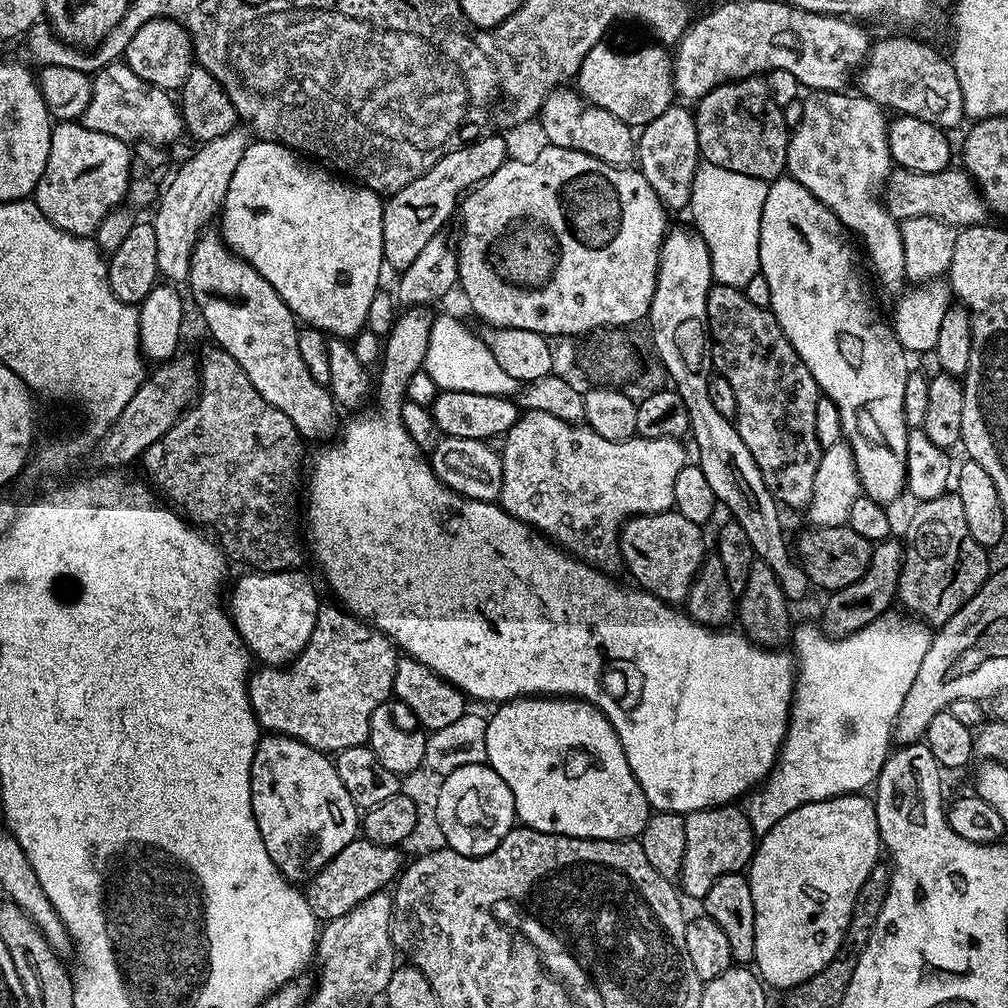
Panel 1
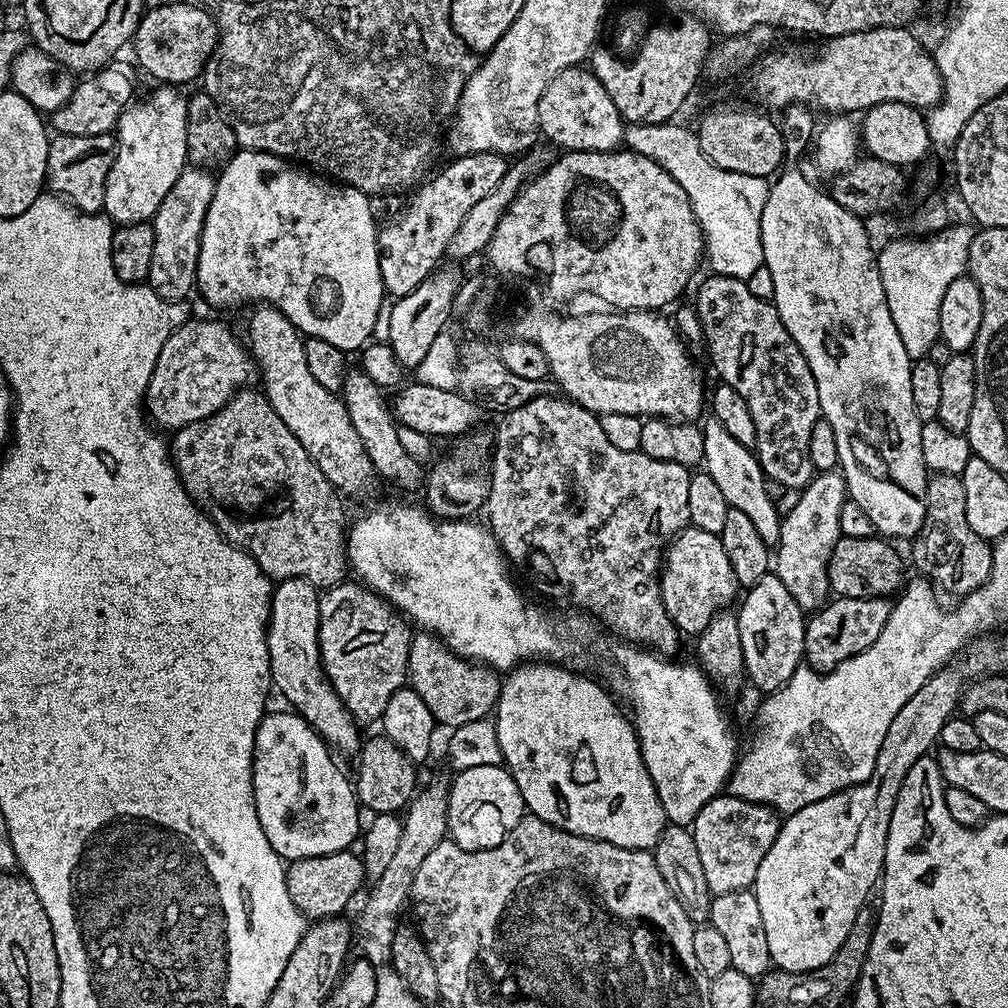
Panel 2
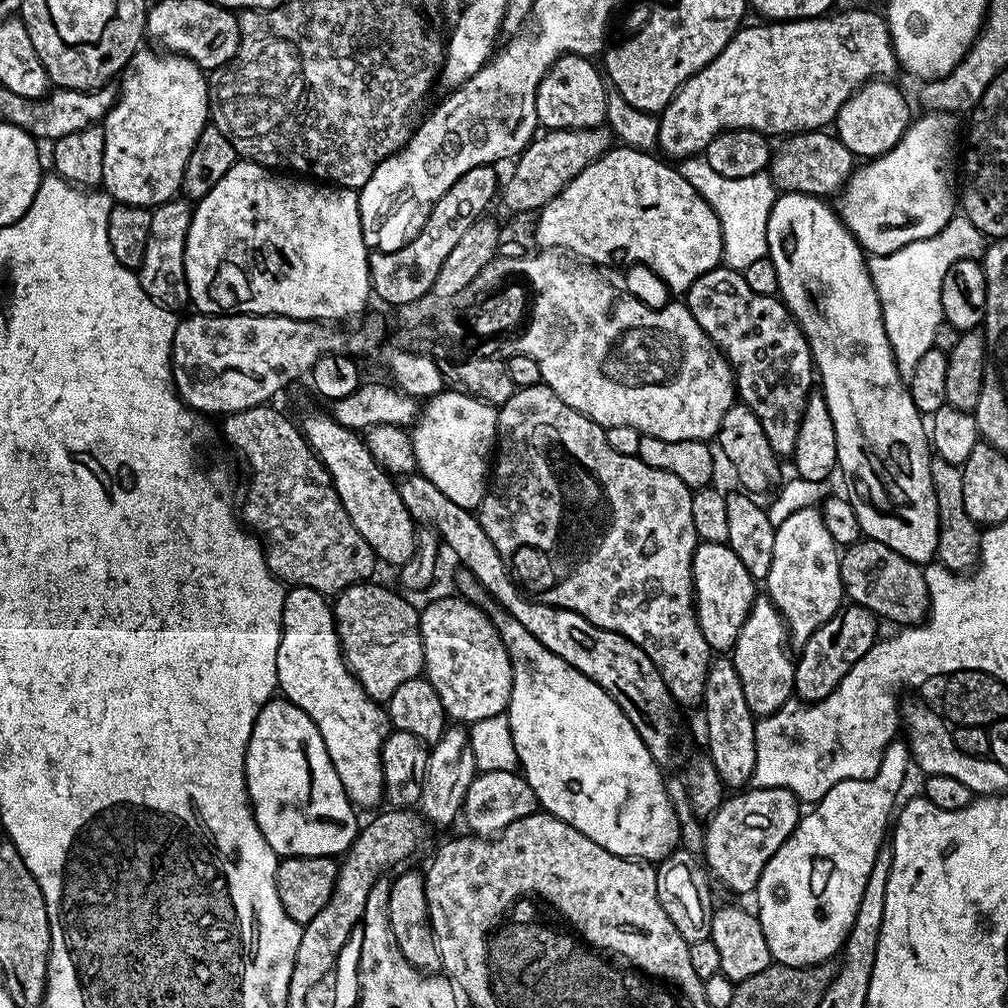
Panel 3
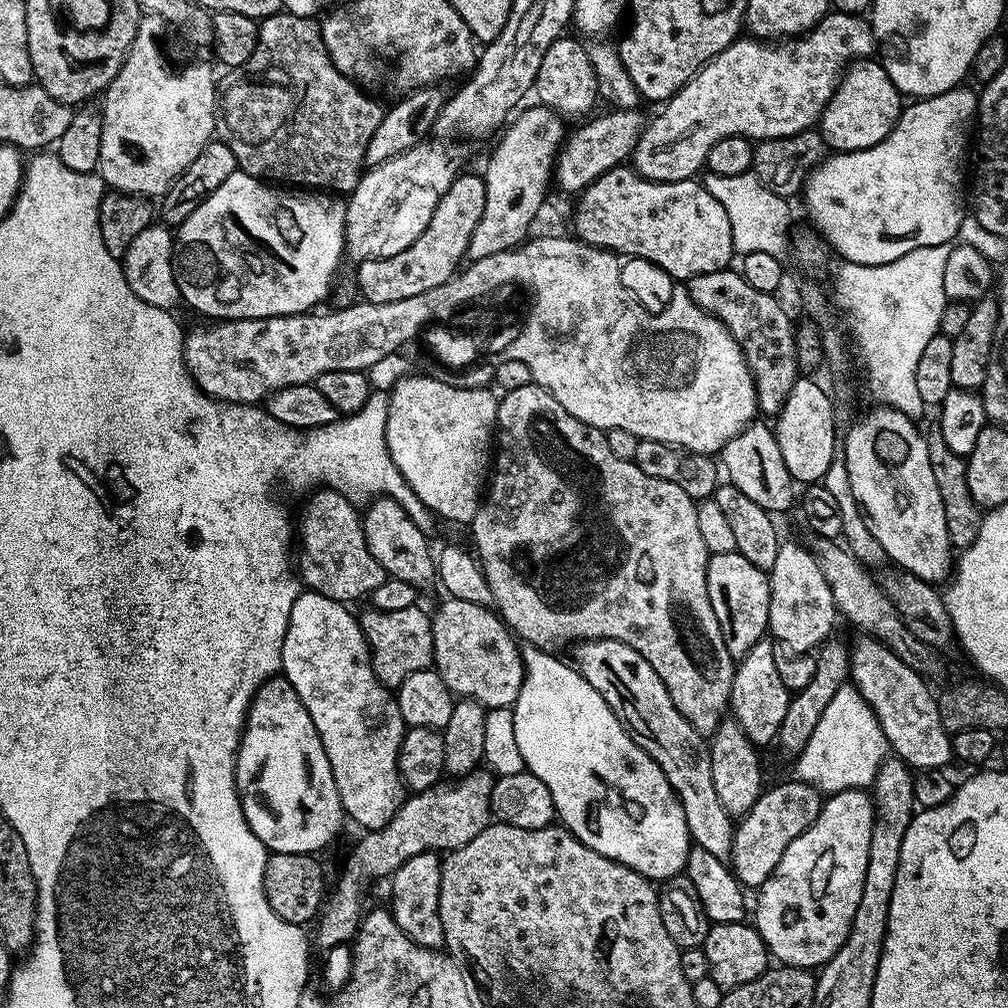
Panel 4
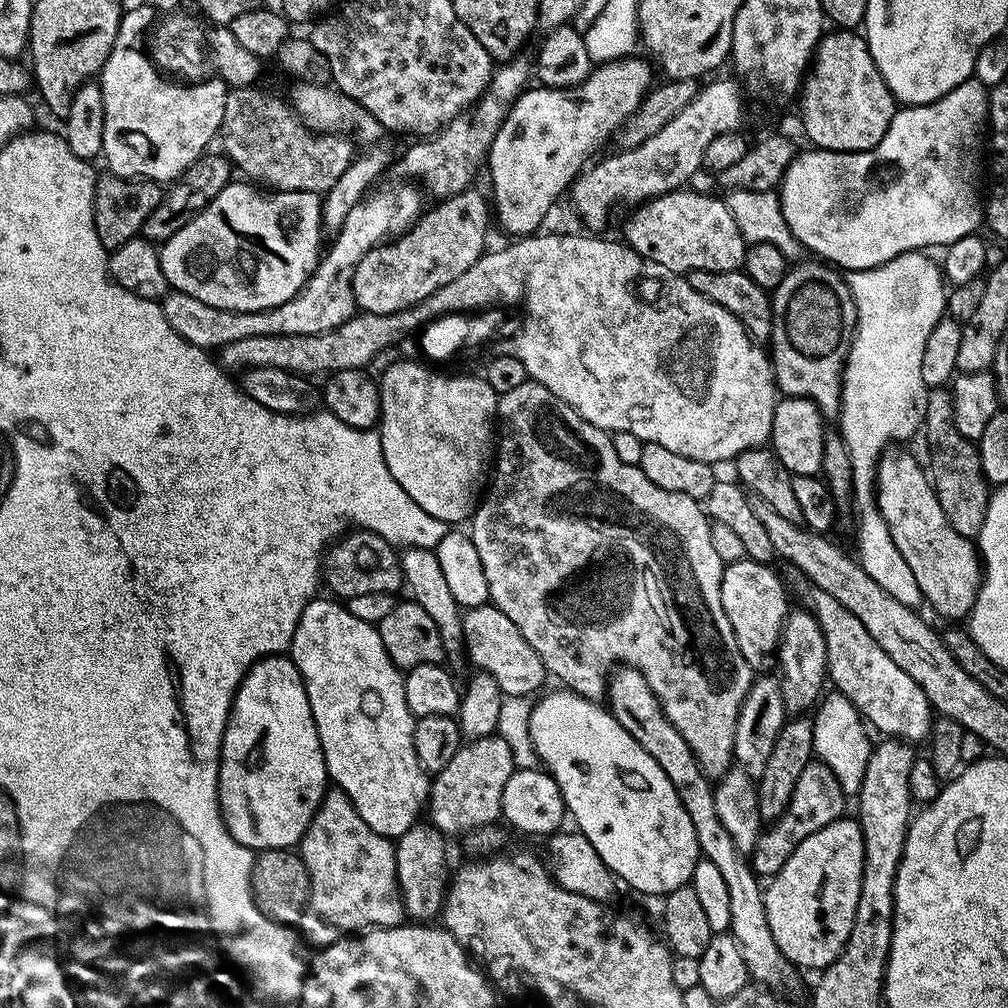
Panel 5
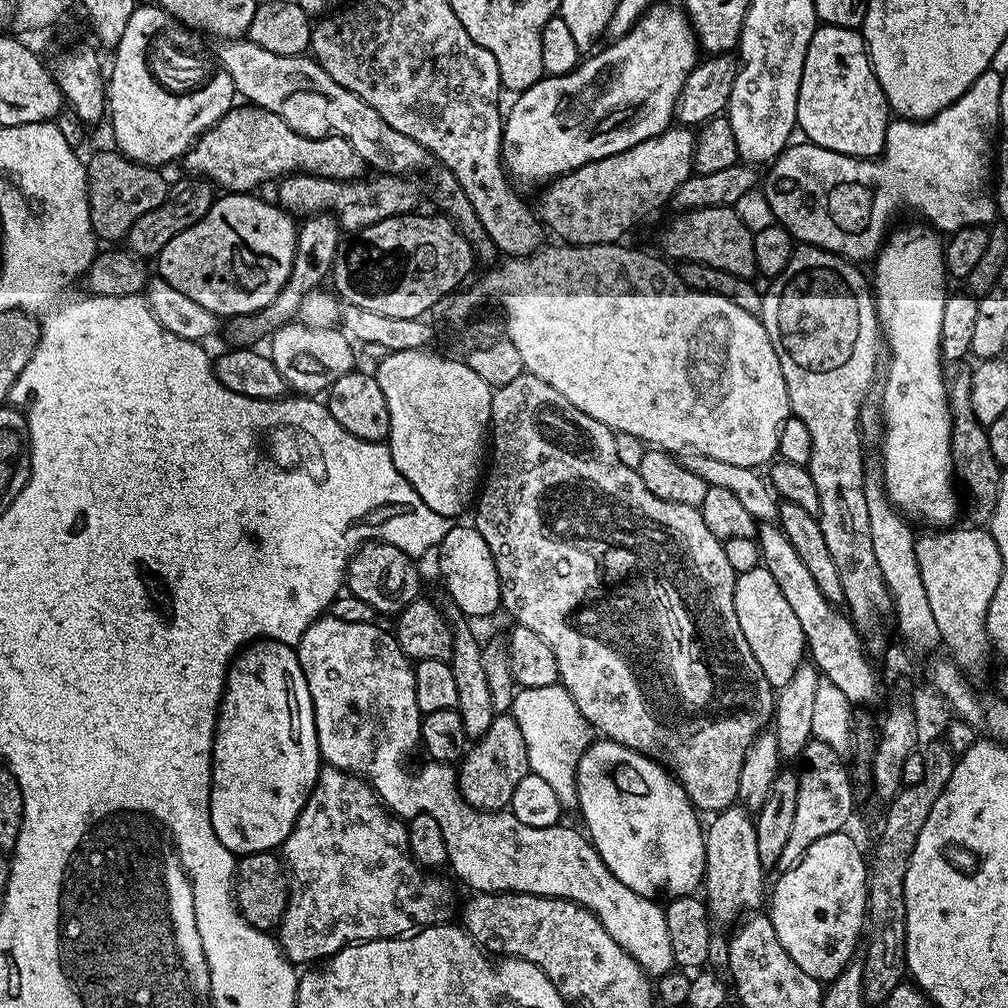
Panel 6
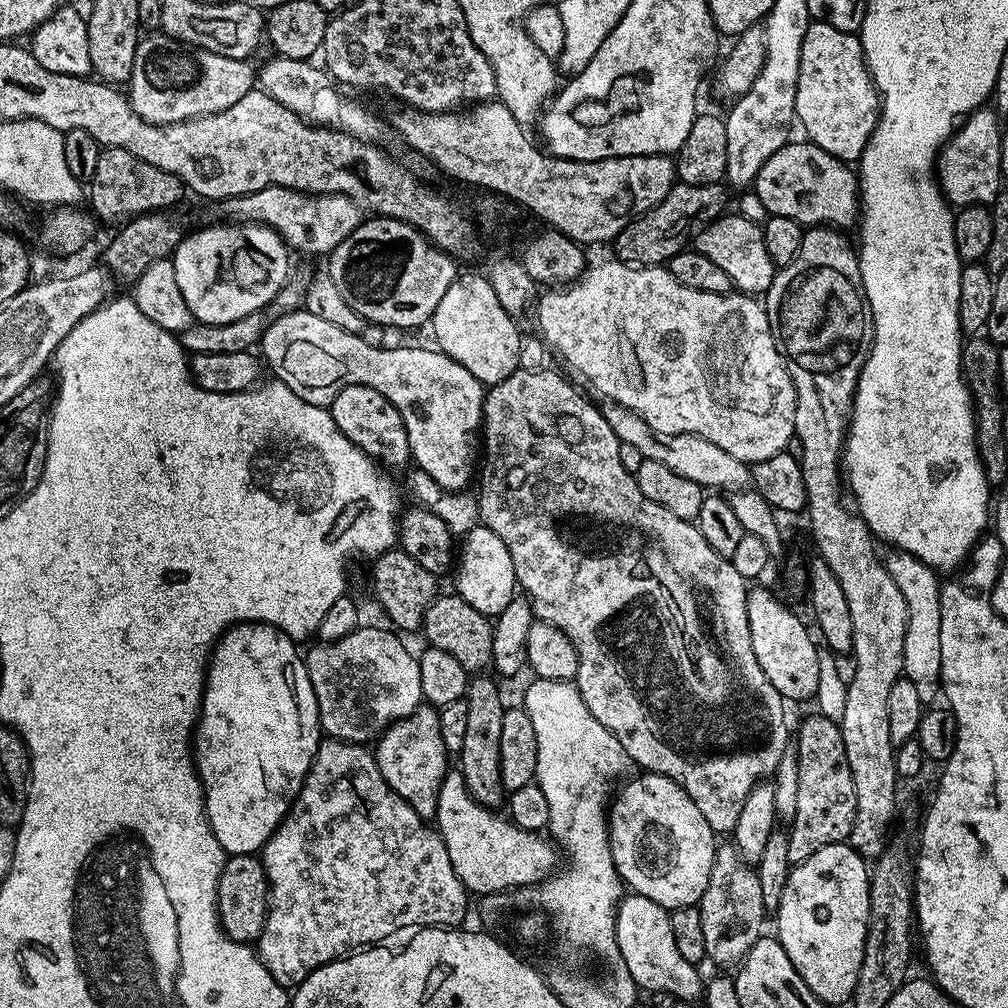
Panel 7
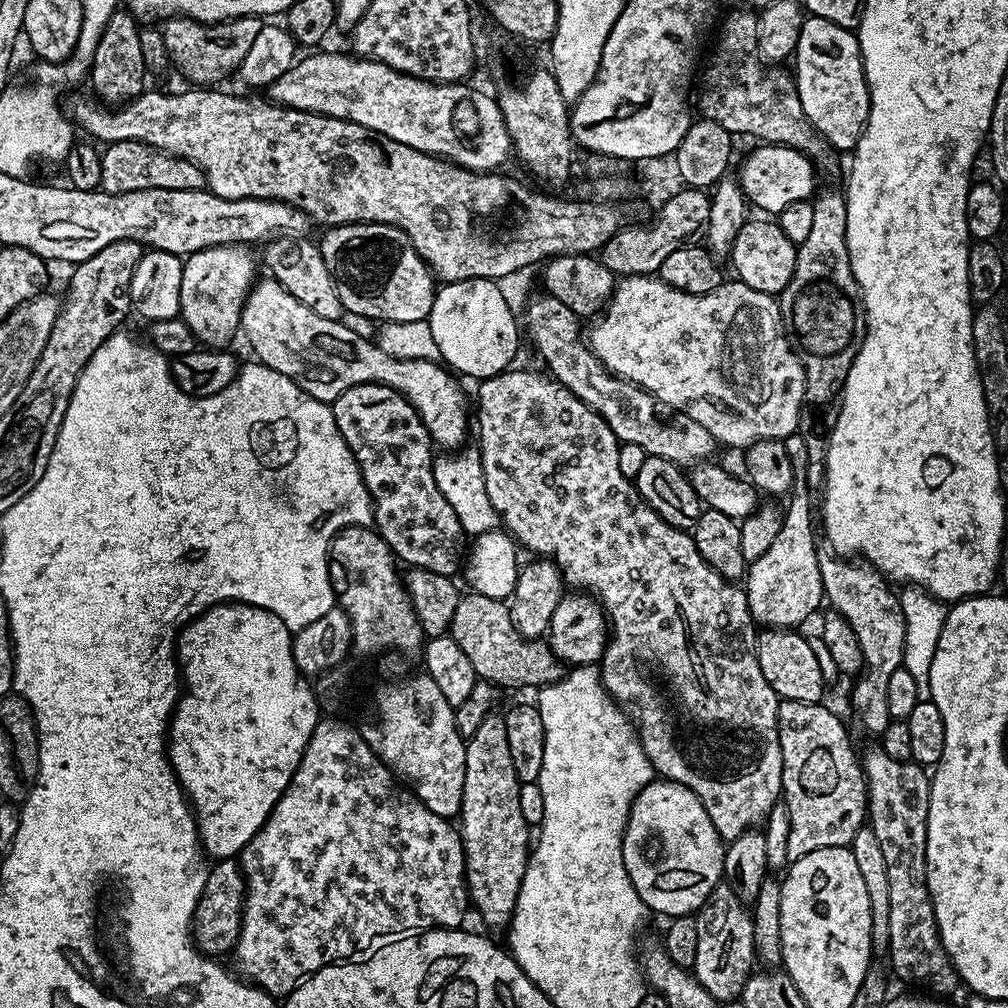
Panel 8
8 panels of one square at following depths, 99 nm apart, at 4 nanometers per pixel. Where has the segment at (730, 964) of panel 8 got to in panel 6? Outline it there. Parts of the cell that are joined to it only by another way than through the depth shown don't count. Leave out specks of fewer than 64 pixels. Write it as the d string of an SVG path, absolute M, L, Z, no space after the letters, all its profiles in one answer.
M733 806L717 812L709 820L712 821L709 824L707 821L704 833L702 896L708 905L709 917L717 925L735 925L745 914L759 909L756 907L759 906L760 899L763 896L765 899L766 896L766 869L762 866L762 858L758 858L756 822L753 813L743 806Z

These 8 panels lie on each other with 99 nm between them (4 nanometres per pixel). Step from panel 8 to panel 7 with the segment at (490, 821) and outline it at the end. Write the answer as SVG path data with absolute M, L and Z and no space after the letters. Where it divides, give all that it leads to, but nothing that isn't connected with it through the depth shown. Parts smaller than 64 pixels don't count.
M476 674L469 679L466 702L466 738L462 741L462 750L458 753L458 771L464 776L468 795L493 810L505 803L506 793L500 777L500 739L502 738L502 714L506 701L500 697L500 688L488 674Z

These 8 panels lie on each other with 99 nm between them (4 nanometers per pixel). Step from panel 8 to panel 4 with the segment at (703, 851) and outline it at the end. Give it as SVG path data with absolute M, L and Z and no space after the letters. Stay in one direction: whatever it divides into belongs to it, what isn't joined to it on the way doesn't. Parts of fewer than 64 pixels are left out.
M531 646L523 649L524 681L512 705L514 742L522 754L525 769L546 784L556 807L559 823L590 850L642 874L653 882L668 882L679 877L687 866L692 835L682 814L682 802L670 786L666 774L632 741L608 703L582 678L571 663L563 664L559 655Z

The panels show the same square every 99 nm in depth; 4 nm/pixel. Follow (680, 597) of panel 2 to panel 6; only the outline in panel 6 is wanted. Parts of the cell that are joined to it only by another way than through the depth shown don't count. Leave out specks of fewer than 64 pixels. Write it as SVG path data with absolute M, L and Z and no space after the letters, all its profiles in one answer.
M761 566L737 575L734 582L734 614L738 614L738 626L742 626L742 635L754 653L754 659L758 666L762 666L762 674L766 674L766 682L770 682L776 690L786 686L795 671L805 663L806 645L798 617L787 604L782 590L778 590L778 582L774 582L770 570Z

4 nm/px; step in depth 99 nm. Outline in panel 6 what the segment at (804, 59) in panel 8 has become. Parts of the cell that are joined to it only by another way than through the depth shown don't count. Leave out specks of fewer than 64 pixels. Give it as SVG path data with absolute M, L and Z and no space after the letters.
M820 24L816 33L810 38L810 46L806 50L806 62L802 66L802 82L798 86L798 110L796 111L796 123L799 131L804 131L803 139L805 141L822 146L826 150L834 150L838 154L855 156L857 158L876 158L883 153L884 143L886 142L886 130L890 123L890 109L888 99L878 82L878 78L872 69L872 61L868 58L868 46L864 42L864 37L857 29L843 28L833 24Z

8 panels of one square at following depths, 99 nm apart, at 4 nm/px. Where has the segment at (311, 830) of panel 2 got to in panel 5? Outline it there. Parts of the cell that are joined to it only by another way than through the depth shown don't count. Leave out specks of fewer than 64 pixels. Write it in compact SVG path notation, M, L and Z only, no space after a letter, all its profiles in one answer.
M287 655L265 656L253 664L238 686L224 731L224 745L220 751L220 813L224 816L224 824L229 834L247 848L295 849L312 825L329 788L326 762L304 689L304 679Z

